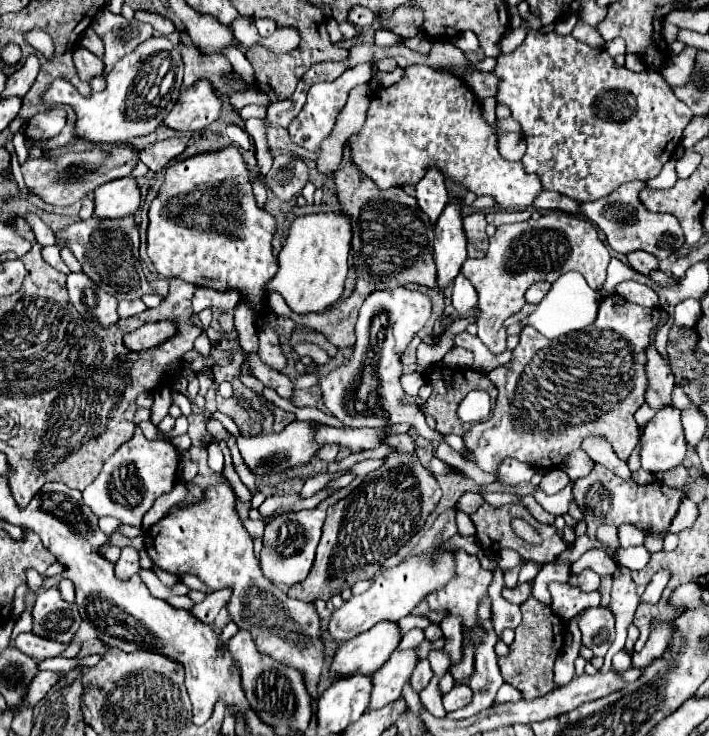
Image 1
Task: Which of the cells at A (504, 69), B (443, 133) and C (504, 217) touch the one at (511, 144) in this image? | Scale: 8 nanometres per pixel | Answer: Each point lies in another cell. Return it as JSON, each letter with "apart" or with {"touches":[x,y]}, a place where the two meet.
{"A":{"touches":[525,147]},"B":{"touches":[500,151]},"C":"apart"}

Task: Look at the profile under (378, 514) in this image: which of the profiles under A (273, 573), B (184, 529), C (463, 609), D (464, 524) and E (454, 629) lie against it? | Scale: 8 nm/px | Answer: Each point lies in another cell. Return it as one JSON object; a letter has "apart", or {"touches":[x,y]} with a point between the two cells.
{"A":{"touches":[314,553]},"B":{"touches":[298,598]},"C":"apart","D":"apart","E":"apart"}

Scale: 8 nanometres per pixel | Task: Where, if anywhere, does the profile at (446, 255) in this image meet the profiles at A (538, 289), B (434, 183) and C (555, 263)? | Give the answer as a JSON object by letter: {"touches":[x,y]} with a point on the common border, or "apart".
{"A":"apart","B":{"touches":[442,211]},"C":{"touches":[462,265]}}

